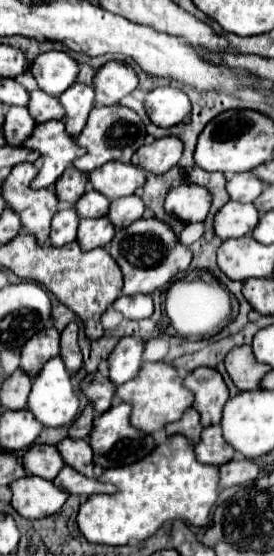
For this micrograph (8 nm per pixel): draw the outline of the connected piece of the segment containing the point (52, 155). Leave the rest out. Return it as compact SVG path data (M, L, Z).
M51 120L45 124L37 124L27 142L23 142L29 150L37 150L39 156L39 174L31 182L31 188L49 188L57 182L57 178L65 172L65 168L79 156L85 154L81 146L75 144L73 136L65 132L61 120Z

